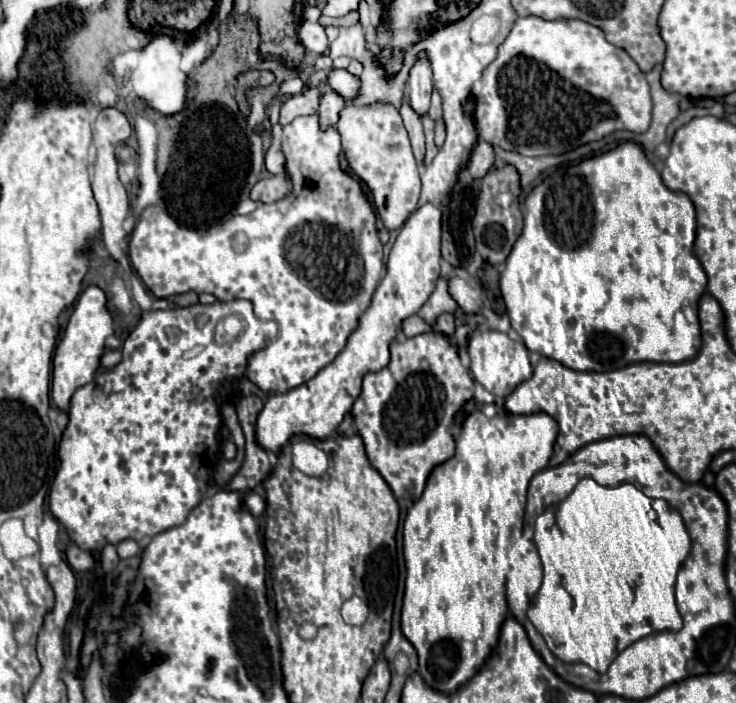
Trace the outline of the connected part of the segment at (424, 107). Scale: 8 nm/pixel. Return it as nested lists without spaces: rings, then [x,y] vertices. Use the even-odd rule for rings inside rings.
[[[427,52],[417,54],[417,62],[413,64],[409,72],[409,100],[413,110],[417,114],[425,114],[429,110],[429,100],[431,100],[431,90],[433,90],[433,72],[431,72],[431,62],[427,58]]]

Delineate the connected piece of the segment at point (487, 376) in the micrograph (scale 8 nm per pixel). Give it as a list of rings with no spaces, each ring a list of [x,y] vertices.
[[[475,330],[469,338],[469,356],[471,356],[471,372],[475,382],[479,382],[485,390],[489,390],[495,396],[505,396],[511,392],[517,384],[527,380],[531,376],[531,364],[529,364],[529,350],[523,342],[511,340],[507,334],[499,330]]]

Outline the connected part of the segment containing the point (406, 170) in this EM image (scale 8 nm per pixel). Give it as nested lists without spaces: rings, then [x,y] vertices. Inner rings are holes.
[[[375,102],[353,108],[345,106],[339,114],[337,130],[341,134],[343,152],[349,160],[349,166],[353,174],[367,186],[377,216],[383,220],[385,228],[401,228],[409,214],[417,210],[421,180],[419,166],[413,156],[411,142],[399,110],[389,102]]]

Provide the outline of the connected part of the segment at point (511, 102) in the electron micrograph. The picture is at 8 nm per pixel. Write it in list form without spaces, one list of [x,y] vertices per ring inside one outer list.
[[[519,18],[507,40],[499,46],[495,62],[483,72],[481,84],[483,88],[473,112],[479,138],[523,156],[565,154],[583,144],[603,140],[617,130],[643,134],[651,122],[651,94],[645,74],[625,50],[609,44],[597,26],[581,20]]]

